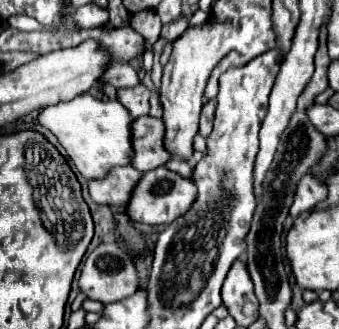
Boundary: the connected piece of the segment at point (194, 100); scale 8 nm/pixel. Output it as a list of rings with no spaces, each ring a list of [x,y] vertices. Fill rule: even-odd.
[[[208,19],[202,25],[188,27],[176,41],[172,55],[164,67],[162,75],[162,87],[160,87],[160,101],[164,107],[164,125],[166,125],[166,137],[164,143],[168,151],[172,151],[180,159],[190,159],[192,157],[192,139],[198,133],[198,117],[202,109],[202,95],[206,81],[212,73],[212,69],[220,63],[220,59],[232,51],[230,39],[238,27],[230,21],[226,23],[216,23]]]

